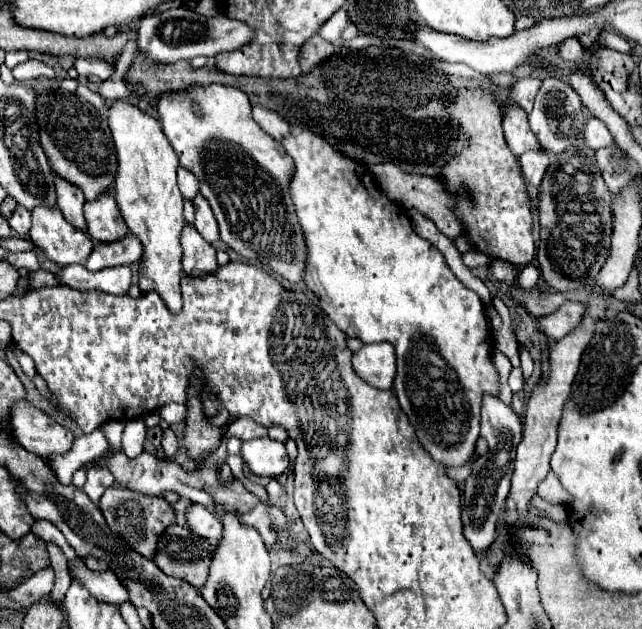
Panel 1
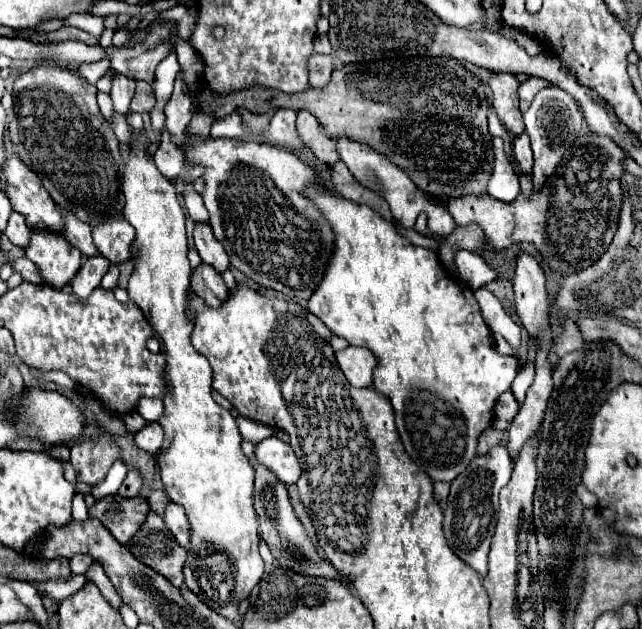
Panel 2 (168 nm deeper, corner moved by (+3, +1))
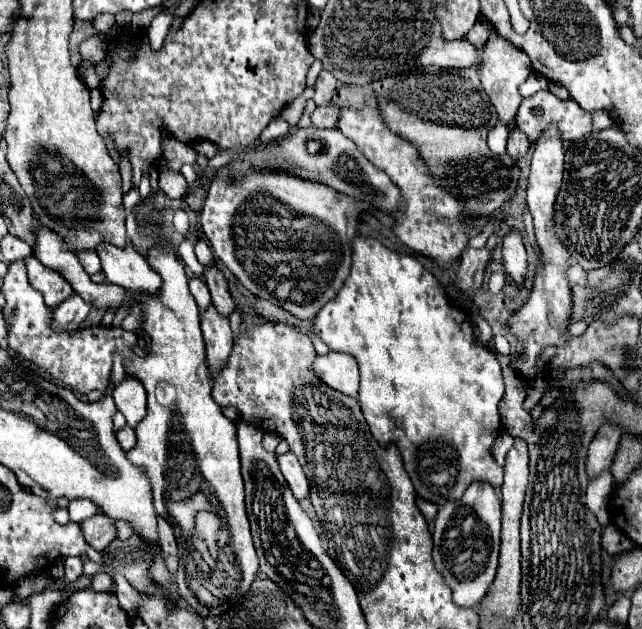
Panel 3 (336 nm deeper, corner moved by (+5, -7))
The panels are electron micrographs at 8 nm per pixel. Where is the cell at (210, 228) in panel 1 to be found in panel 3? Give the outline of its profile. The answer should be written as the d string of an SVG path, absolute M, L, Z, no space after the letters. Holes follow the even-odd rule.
M213 264L213 266L205 266L203 278L205 278L205 284L211 292L211 300L213 300L215 308L219 308L219 312L229 316L235 308L235 302L229 294L229 280L225 278L225 274L219 270L217 264Z

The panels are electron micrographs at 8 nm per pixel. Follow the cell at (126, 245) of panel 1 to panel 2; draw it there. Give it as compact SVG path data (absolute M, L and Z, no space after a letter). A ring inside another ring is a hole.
M103 256L85 258L83 266L71 280L71 292L77 298L87 298L101 284L101 278L107 272L107 268L109 268L109 260L105 260Z

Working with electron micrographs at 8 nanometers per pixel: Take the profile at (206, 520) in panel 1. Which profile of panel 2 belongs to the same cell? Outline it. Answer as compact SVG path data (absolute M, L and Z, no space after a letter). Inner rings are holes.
M169 502L167 508L165 508L165 518L163 520L165 520L167 528L171 530L171 534L175 536L175 540L185 550L189 550L189 520L185 516L185 510L179 504Z

